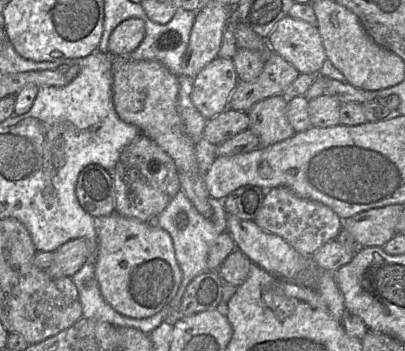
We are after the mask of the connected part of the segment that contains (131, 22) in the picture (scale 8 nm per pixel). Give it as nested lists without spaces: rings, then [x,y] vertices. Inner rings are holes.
[[[129,18],[118,24],[108,40],[108,53],[113,56],[128,56],[142,42],[145,24],[139,18]]]

